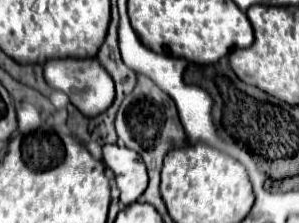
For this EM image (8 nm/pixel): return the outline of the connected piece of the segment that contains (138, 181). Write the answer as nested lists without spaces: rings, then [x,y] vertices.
[[[105,144],[103,162],[113,170],[117,188],[121,190],[121,202],[133,204],[147,188],[147,170],[141,156],[125,146]]]

